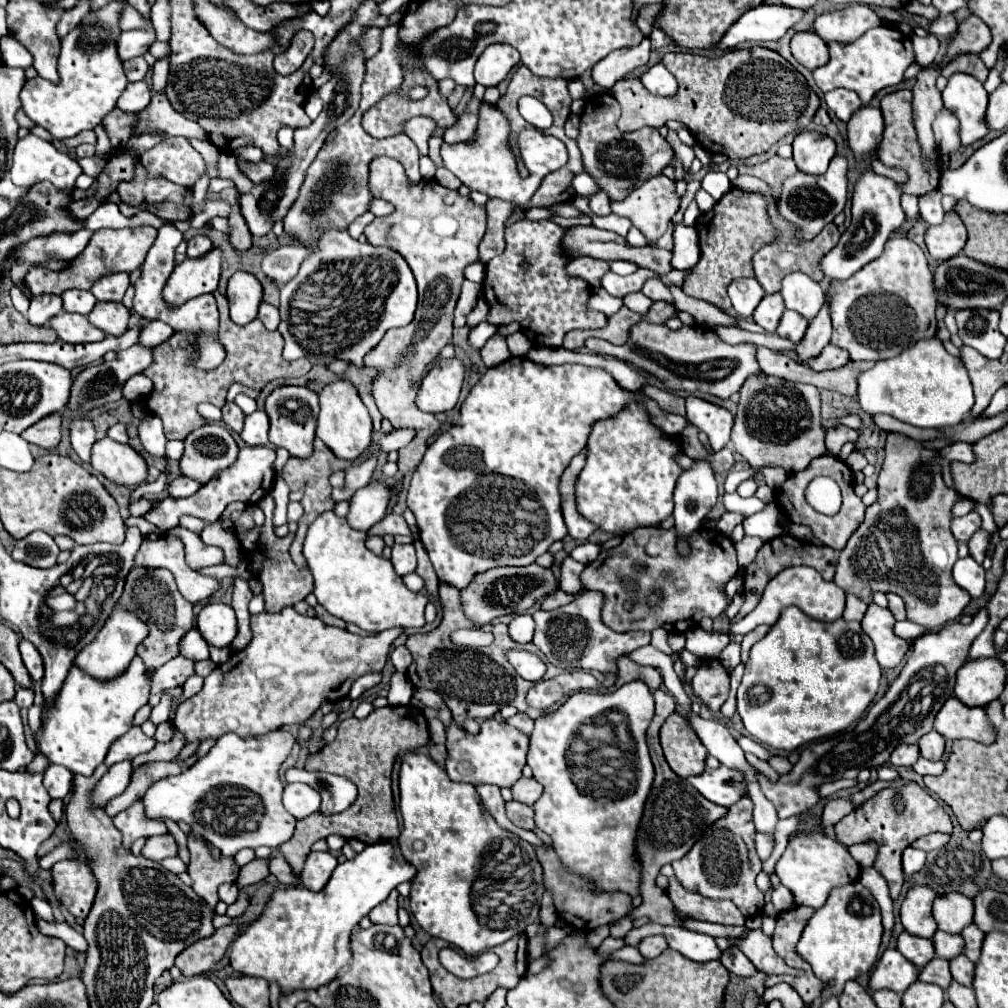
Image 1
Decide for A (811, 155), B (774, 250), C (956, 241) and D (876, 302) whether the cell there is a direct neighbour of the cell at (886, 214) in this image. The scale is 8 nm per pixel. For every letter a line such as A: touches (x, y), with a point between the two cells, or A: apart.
A: apart
B: touches (825, 254)
C: apart
D: touches (864, 265)

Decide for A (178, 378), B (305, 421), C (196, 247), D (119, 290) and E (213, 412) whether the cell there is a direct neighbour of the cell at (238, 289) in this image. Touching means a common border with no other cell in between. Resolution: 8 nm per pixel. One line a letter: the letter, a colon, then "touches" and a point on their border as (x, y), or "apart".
A: touches (230, 315)
B: apart
C: apart
D: apart
E: apart

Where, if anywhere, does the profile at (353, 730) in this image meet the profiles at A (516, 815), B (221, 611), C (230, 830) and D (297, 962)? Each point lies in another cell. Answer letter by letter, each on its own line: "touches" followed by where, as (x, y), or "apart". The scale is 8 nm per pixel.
A: apart
B: apart
C: touches (290, 837)
D: touches (377, 842)

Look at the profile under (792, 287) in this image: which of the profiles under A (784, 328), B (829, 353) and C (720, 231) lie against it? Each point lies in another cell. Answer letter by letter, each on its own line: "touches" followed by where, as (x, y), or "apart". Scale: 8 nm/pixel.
A: touches (799, 313)
B: apart
C: apart

